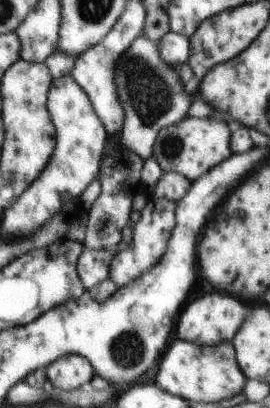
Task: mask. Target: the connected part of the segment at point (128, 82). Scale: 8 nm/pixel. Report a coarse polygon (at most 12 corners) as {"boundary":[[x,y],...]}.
{"boundary":[[143,34],[118,58],[121,142],[145,163],[195,94]]}

